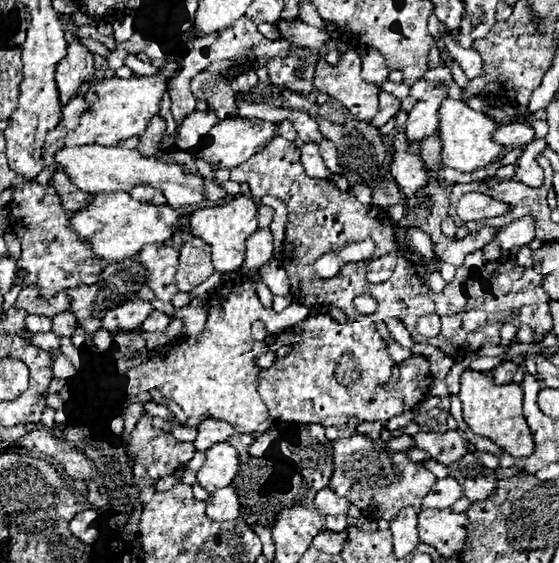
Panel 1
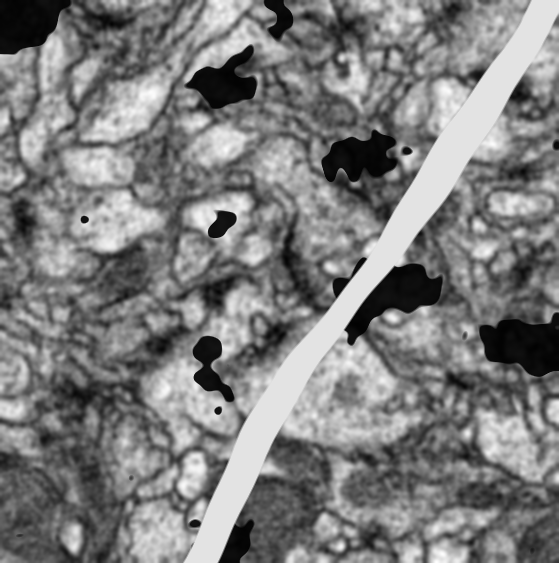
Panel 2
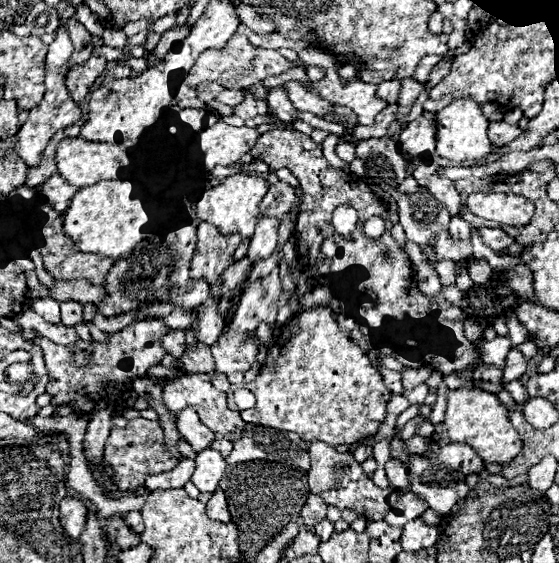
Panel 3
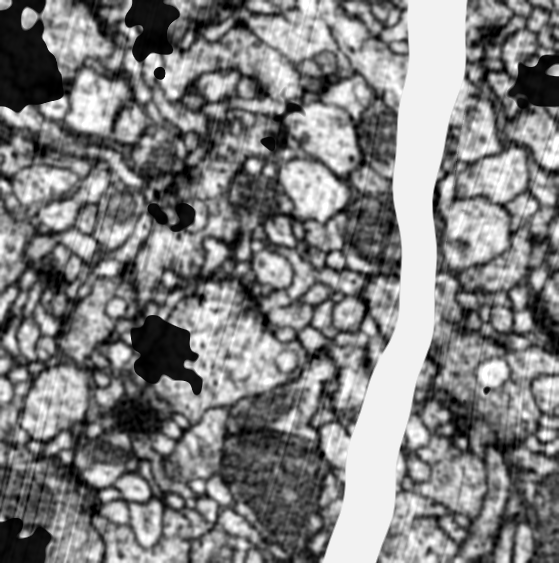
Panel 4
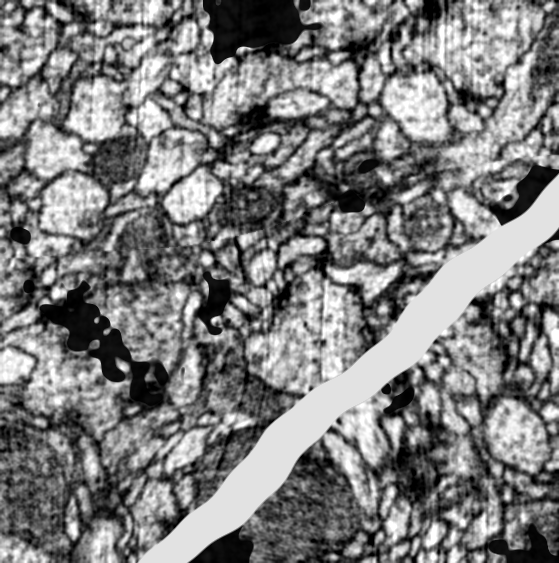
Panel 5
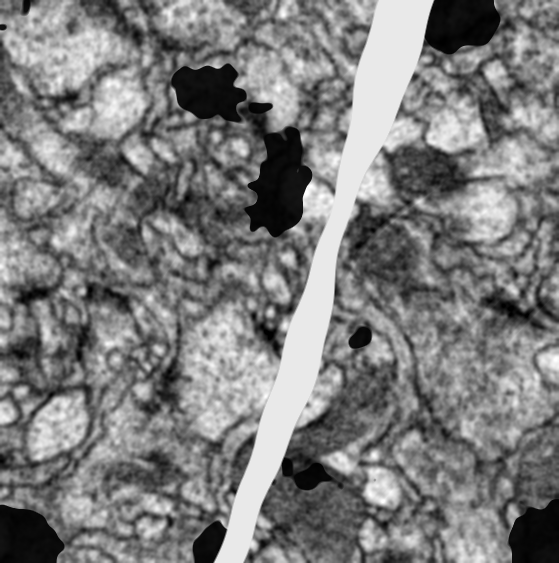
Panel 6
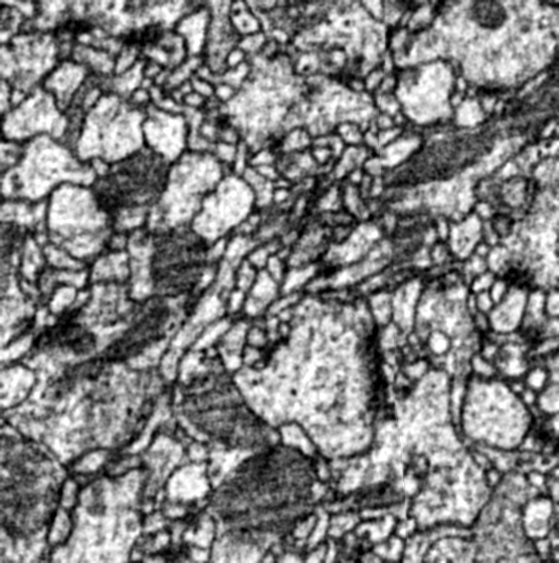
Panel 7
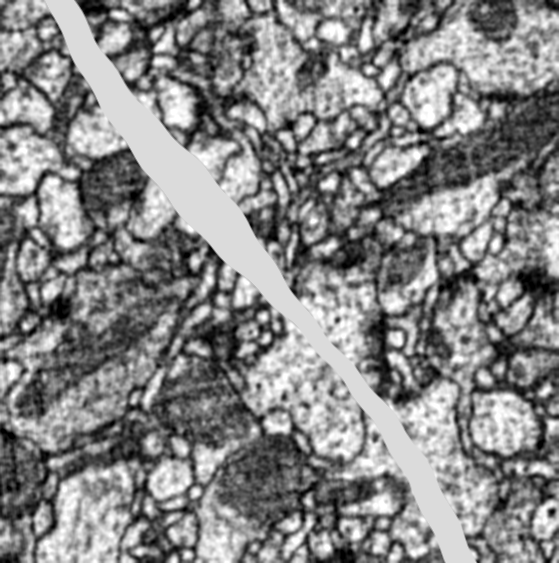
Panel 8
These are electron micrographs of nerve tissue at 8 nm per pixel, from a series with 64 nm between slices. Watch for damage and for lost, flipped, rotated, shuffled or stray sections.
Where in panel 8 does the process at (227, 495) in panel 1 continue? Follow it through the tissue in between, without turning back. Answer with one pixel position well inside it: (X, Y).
(184, 534)

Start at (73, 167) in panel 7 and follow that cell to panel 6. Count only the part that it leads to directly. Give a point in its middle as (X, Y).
(516, 158)

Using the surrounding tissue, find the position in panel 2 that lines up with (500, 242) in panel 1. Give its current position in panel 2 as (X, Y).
(533, 239)

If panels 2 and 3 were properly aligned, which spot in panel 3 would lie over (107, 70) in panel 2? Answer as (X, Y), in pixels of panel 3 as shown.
(111, 70)

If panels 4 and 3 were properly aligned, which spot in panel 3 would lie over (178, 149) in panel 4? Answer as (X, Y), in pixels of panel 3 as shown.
(361, 162)

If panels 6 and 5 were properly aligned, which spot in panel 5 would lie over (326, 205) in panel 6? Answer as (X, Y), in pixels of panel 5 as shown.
(178, 200)

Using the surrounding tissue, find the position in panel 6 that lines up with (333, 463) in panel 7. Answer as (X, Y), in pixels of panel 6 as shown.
(213, 445)

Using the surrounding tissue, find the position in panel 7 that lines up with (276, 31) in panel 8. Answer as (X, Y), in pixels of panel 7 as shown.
(262, 55)

